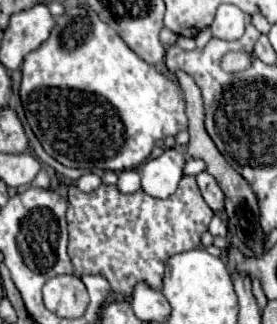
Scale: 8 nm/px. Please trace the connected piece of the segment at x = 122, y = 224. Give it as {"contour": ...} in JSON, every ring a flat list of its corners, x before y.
{"contour":[[184,176,178,184,178,190,166,200,152,198,142,190,138,190,134,194,122,194,116,186,106,186,106,184,102,184,100,188,96,188,94,192,88,192,88,194,80,192,76,186,70,186,70,190,68,190,70,262,72,262,76,274,104,276,118,296,122,296,124,300,130,300,134,286,138,282,146,282,146,286,150,286,152,290,162,290,166,260,174,254,198,248,200,236,208,230,210,220,212,220,212,210,210,210,210,206,206,206,194,176]]}

